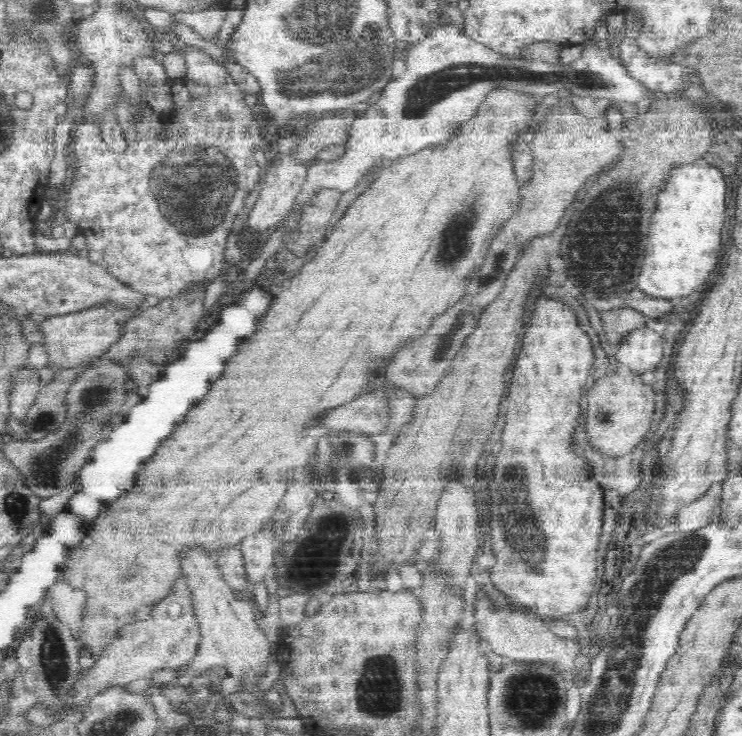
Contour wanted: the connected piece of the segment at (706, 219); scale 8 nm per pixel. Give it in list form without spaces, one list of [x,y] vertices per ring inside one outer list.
[[[702,158],[686,168],[670,172],[666,188],[658,192],[646,238],[644,272],[638,288],[653,297],[674,298],[693,293],[720,260],[720,238],[726,222],[724,174]]]

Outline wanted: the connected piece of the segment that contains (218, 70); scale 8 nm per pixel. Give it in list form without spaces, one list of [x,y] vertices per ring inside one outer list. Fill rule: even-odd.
[[[178,45],[184,54],[186,74],[181,78],[185,84],[205,86],[206,88],[224,88],[226,86],[226,69],[212,59],[203,50]]]

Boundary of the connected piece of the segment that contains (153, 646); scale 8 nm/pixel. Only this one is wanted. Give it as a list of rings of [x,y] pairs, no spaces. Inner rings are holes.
[[[178,582],[178,588],[158,606],[154,608],[154,616],[150,620],[142,620],[138,624],[130,624],[126,632],[122,632],[122,640],[110,644],[106,648],[104,658],[94,663],[94,668],[87,670],[82,680],[74,688],[74,707],[98,694],[110,685],[127,685],[136,679],[152,676],[158,669],[176,670],[188,665],[194,656],[194,648],[200,642],[200,624],[192,622],[192,594],[186,582]]]

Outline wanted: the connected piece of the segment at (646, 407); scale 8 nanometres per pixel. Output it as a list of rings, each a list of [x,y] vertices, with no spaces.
[[[636,374],[620,376],[603,376],[596,380],[596,384],[588,389],[586,394],[586,414],[584,414],[584,436],[588,446],[600,454],[602,459],[616,459],[634,453],[638,444],[650,430],[652,416],[654,416],[655,393],[651,385],[645,385]]]

